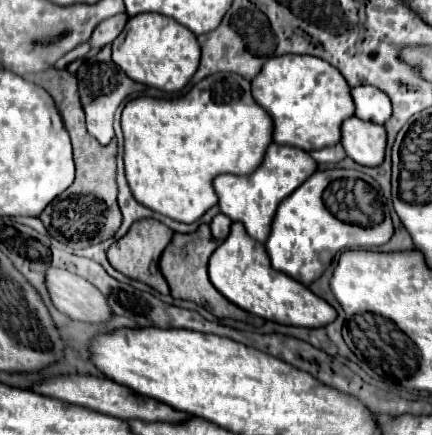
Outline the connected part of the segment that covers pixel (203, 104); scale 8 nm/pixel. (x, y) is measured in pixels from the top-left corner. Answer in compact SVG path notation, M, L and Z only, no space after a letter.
M214 73L184 97L130 99L122 111L124 165L134 197L180 223L198 221L218 203L212 181L220 173L250 175L272 143L272 117L254 101L250 81L238 73Z

